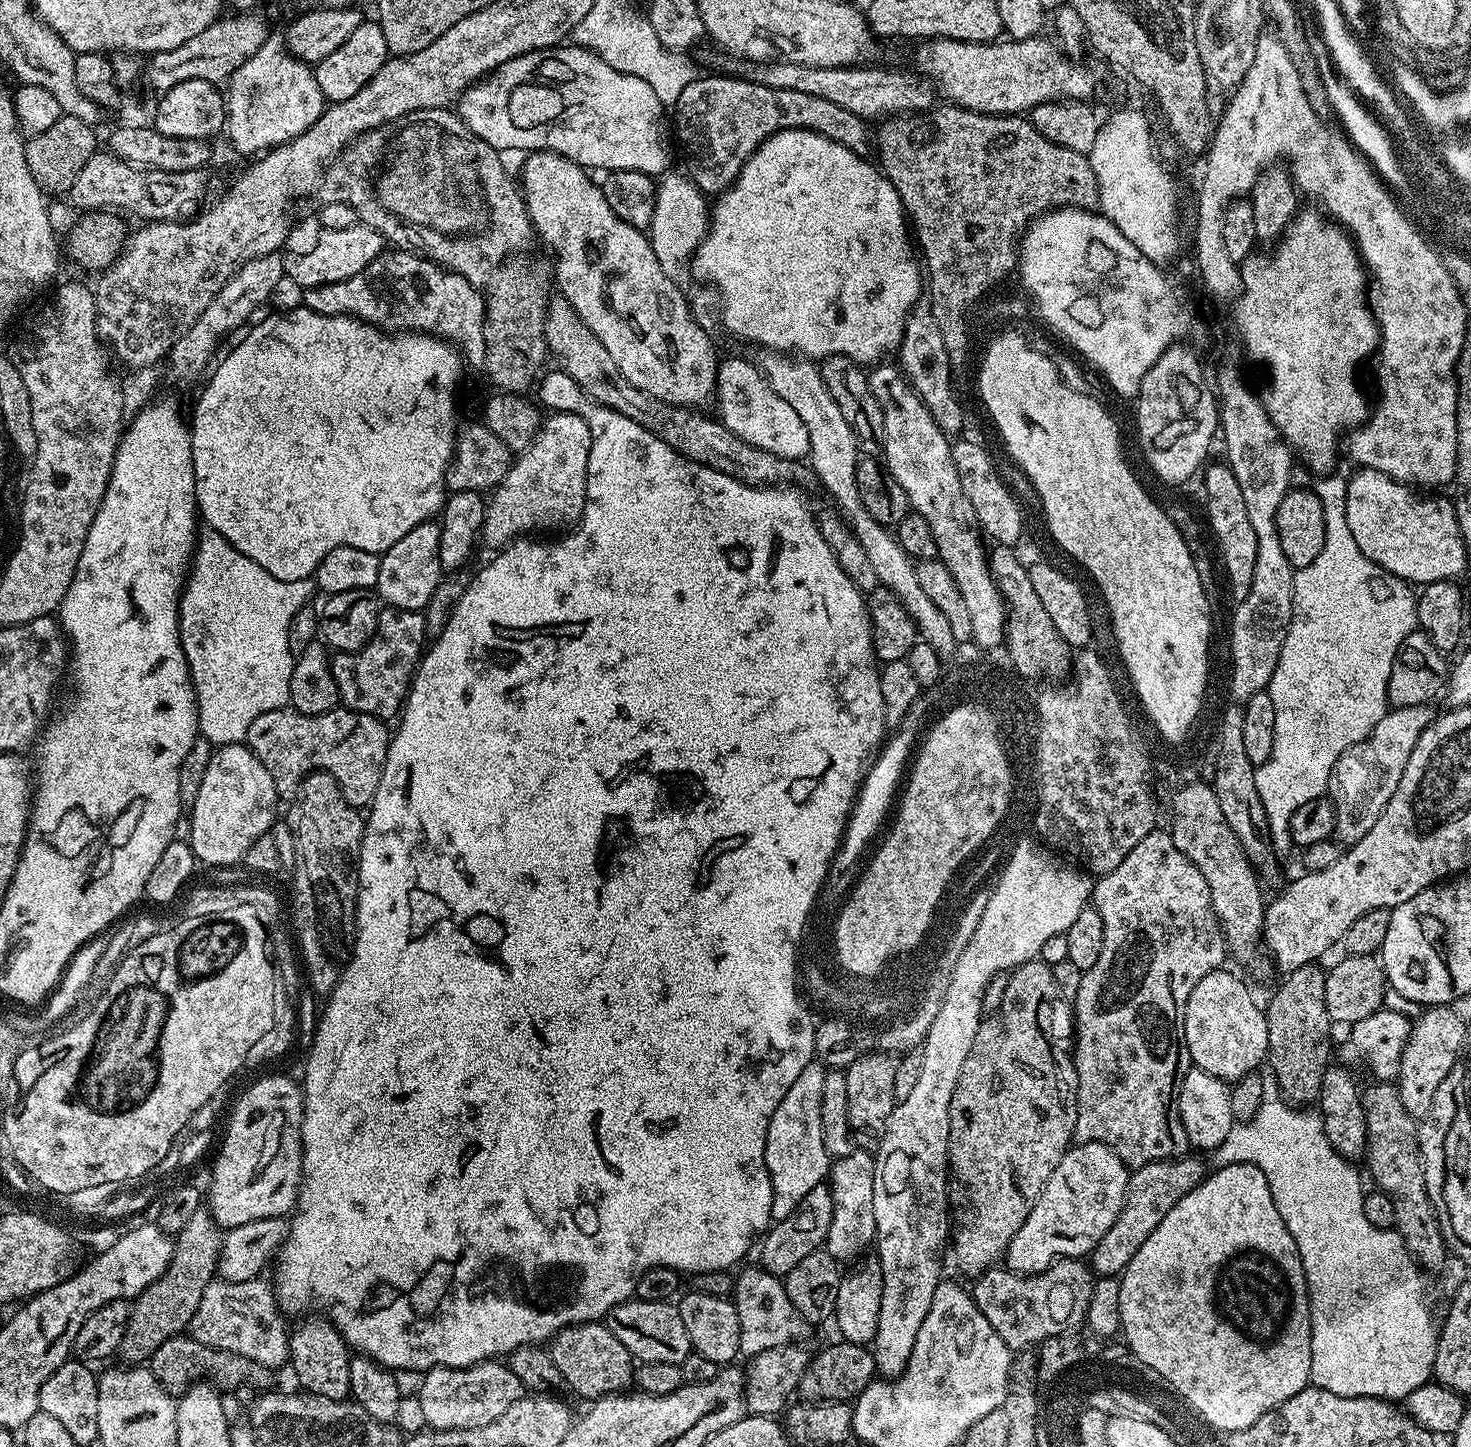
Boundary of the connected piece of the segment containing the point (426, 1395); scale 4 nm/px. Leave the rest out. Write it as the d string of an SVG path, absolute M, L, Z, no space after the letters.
M485 1360L469 1368L430 1368L423 1373L420 1384L420 1412L425 1425L438 1430L466 1430L470 1426L486 1426L498 1414L514 1406L526 1389L507 1363Z

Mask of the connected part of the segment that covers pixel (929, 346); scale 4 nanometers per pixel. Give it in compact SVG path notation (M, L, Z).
M917 299L913 303L907 318L904 319L904 336L898 349L898 367L930 410L934 422L938 422L944 432L955 434L964 428L964 408L956 397L955 386L952 385L954 369L950 354L946 354L946 341L942 338L942 330L938 330L938 322L934 322L931 303L923 299Z

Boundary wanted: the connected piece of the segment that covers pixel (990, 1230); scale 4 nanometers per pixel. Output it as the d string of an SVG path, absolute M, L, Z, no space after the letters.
M1039 958L1028 960L1015 969L1007 977L1007 980L1008 985L1005 986L1004 993L1000 996L1000 1009L992 1017L989 1015L980 1021L976 1041L966 1058L966 1066L962 1066L958 1086L954 1090L954 1098L950 1102L950 1138L948 1139L950 1244L956 1247L957 1266L969 1278L978 1277L988 1269L997 1267L1007 1257L1008 1247L1014 1238L1014 1234L1018 1234L1022 1222L1026 1222L1030 1210L1034 1210L1038 1198L1044 1193L1044 1187L1050 1178L1050 1174L1054 1174L1058 1162L1062 1162L1062 1158L1068 1153L1068 1149L1073 1147L1076 1134L1076 1061L1070 1051L1069 1037L1067 1040L1066 1037L1060 1036L1064 1032L1064 1028L1060 1023L1064 1020L1063 1012L1066 1008L1066 1001L1064 1001L1058 990L1058 982L1054 982L1052 965L1045 964Z

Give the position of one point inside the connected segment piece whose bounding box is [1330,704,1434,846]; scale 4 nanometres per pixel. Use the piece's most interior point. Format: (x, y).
(1364, 778)

